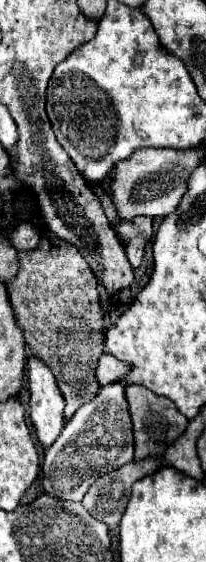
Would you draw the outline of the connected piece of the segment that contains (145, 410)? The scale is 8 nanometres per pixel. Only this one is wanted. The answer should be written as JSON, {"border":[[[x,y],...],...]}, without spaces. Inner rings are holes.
{"border":[[[135,384],[125,388],[125,398],[127,398],[129,414],[131,414],[131,420],[133,420],[135,458],[137,460],[165,450],[169,444],[173,444],[181,436],[181,432],[185,432],[189,420],[175,408],[175,404],[169,398],[157,396],[151,390],[147,390],[145,386],[135,386]]]}

